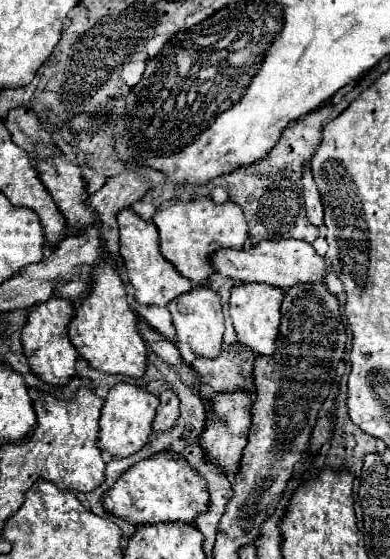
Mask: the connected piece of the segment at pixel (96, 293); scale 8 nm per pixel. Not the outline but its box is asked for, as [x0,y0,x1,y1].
[69,262,147,378]

